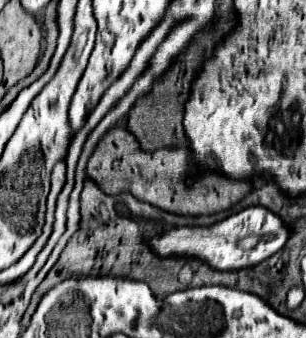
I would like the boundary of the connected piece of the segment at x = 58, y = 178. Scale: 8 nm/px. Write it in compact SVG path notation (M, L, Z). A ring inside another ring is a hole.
M59 163L57 167L53 167L53 173L51 173L51 191L49 191L49 197L47 197L47 215L45 215L45 227L49 233L53 233L53 221L55 221L55 201L57 201L57 195L61 193L63 185L65 185L65 163Z

